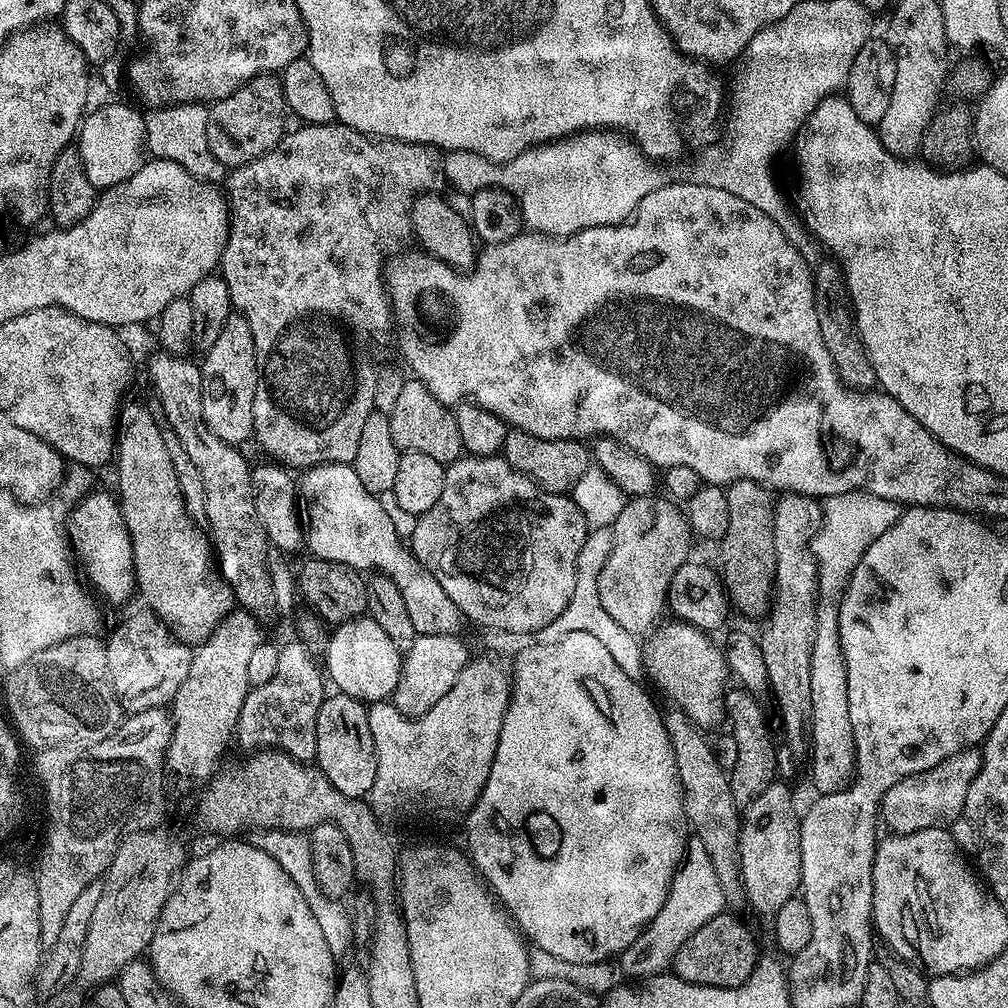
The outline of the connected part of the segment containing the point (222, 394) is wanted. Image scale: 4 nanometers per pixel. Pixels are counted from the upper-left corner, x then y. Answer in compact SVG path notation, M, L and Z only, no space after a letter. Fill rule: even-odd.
M233 314L222 326L222 334L218 334L214 346L210 346L208 352L203 353L202 363L200 364L200 377L202 378L202 418L206 426L222 442L233 446L243 445L243 440L251 441L254 433L254 394L258 390L258 358L254 350L254 334L250 334L250 326L244 316Z

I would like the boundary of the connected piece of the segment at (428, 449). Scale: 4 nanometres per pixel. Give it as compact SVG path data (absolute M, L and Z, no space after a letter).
M409 378L396 392L396 401L392 404L392 412L387 413L390 430L394 434L394 442L401 453L417 452L434 458L434 462L445 466L459 460L464 452L462 434L459 433L455 411L443 404L421 380Z

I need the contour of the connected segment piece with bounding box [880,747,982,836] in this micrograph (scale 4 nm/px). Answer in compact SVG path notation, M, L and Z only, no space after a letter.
M979 747L968 748L965 752L946 758L946 762L938 762L938 766L922 774L907 776L902 782L890 786L890 790L886 790L886 794L880 799L883 827L885 824L889 833L905 836L918 830L955 824L966 802L966 790L970 790L970 782L974 782L980 769L981 755Z

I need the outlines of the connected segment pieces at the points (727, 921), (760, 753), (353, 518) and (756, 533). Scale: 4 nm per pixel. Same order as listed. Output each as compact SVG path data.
M728 910L720 912L714 918L710 918L710 922L706 922L706 926L694 930L694 934L690 934L690 938L686 940L682 950L676 955L674 975L691 984L711 988L737 988L746 982L746 978L750 978L758 959L756 940L752 937L751 930L738 917L731 916L730 912Z
M740 686L729 687L724 694L724 711L727 723L732 723L732 740L736 743L736 761L730 764L728 781L737 805L747 806L771 783L778 780L776 771L777 741L772 741L772 732L768 729L768 720L764 717L764 708L755 700L751 691Z
M318 464L303 473L299 477L298 492L302 497L302 508L306 513L306 548L317 560L329 560L345 564L355 568L361 574L379 574L394 582L402 593L406 602L406 611L414 622L414 630L417 636L426 634L448 634L455 633L456 627L462 623L462 617L458 606L450 602L450 594L442 590L438 578L418 562L418 558L412 553L407 543L400 541L400 532L392 521L390 513L384 509L384 500L362 486L355 468L350 464Z
M735 480L727 485L726 502L730 505L730 526L726 526L726 534L718 541L720 548L720 564L718 572L724 581L731 605L740 610L744 616L763 617L767 613L776 581L776 551L774 550L774 496L767 488L763 488L753 480Z

